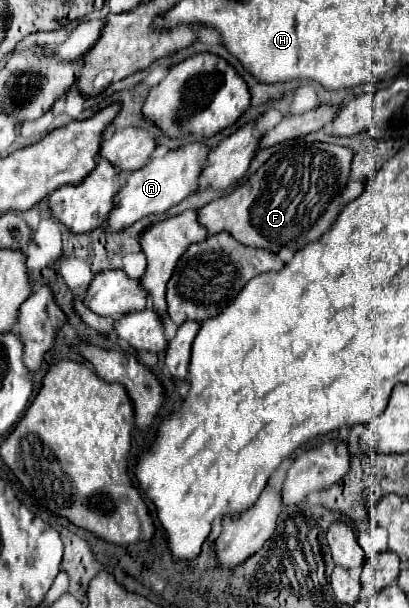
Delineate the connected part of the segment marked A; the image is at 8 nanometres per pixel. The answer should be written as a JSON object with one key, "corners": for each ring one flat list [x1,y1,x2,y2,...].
{"corners":[[189,143,175,151,167,151,163,157,151,159,139,171,125,175,123,187,117,191,113,199,113,209,109,211,105,227,109,231,123,231,125,227,133,225,135,221,143,217,165,213,173,205,181,203,185,197,189,197,197,189,199,173,207,161,207,153,209,153,209,147,205,147,203,143]]}

